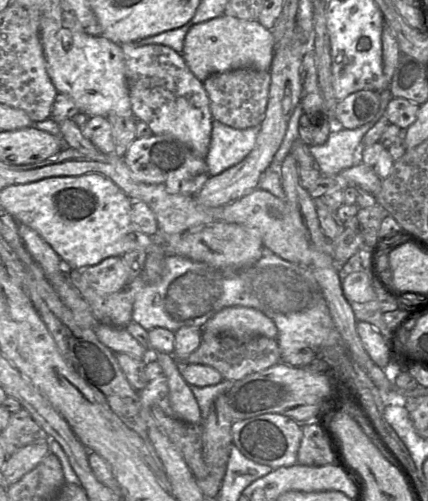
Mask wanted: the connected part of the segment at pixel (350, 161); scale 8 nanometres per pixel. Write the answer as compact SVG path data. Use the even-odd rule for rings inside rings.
M377 121L356 129L334 127L323 145L310 146L309 150L324 176L337 176L361 161L362 139Z

